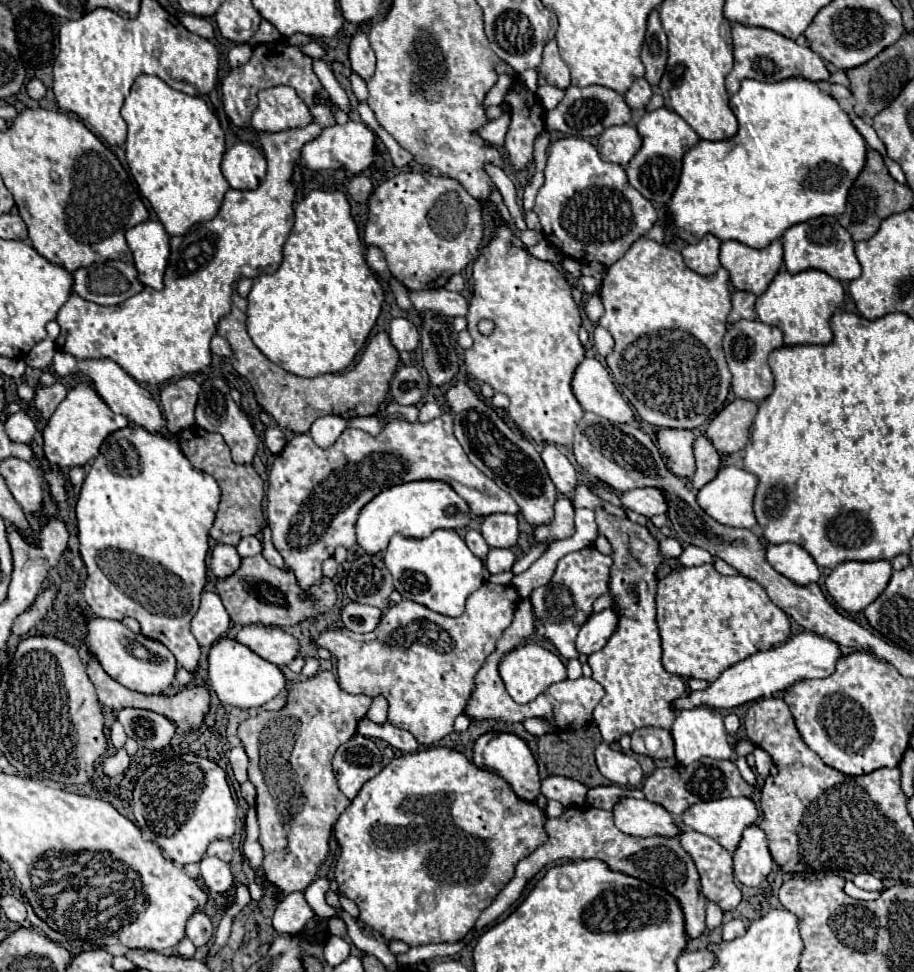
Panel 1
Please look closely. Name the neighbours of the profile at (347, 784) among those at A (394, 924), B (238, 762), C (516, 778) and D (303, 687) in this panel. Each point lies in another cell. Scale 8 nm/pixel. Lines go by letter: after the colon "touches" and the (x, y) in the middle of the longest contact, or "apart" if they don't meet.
A: touches (366, 782)
B: apart
C: apart
D: touches (333, 770)

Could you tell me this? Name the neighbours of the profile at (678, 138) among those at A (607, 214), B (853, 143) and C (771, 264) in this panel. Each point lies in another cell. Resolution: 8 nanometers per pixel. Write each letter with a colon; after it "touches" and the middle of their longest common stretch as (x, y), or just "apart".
A: touches (638, 190)
B: touches (681, 170)
C: apart

